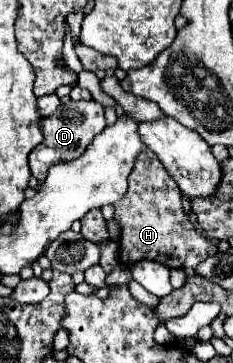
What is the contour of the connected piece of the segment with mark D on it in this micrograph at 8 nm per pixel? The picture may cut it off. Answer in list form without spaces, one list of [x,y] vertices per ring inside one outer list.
[[[66,101],[50,117],[44,117],[40,127],[44,141],[38,147],[34,147],[30,153],[30,171],[42,183],[52,165],[80,157],[86,151],[86,147],[92,143],[92,139],[100,131],[104,131],[106,127],[104,107],[96,101]]]

